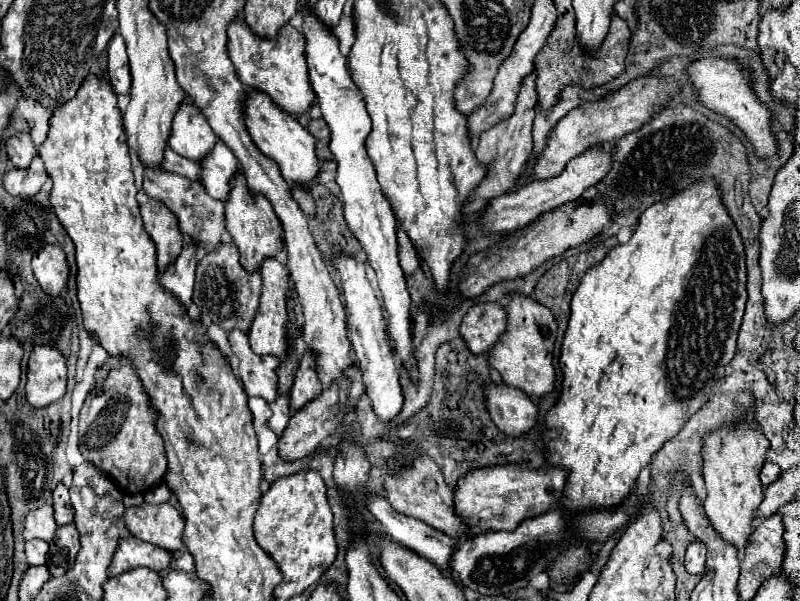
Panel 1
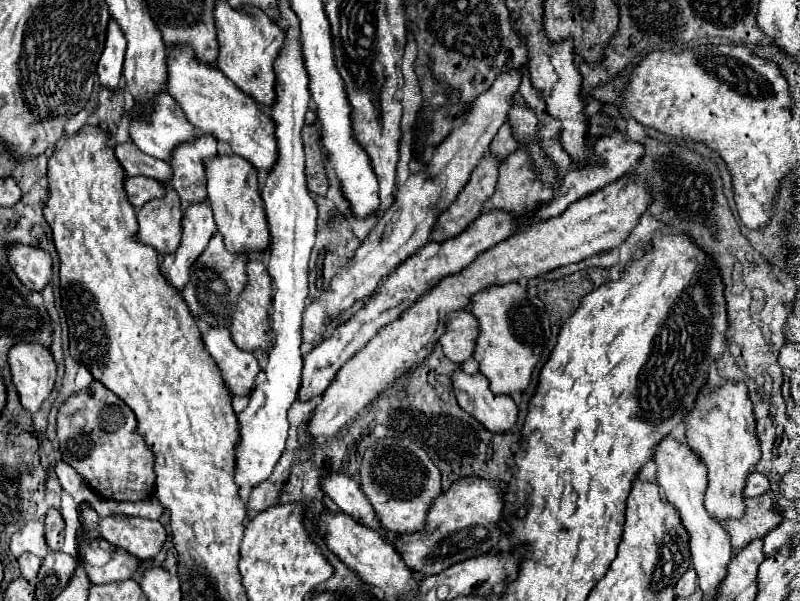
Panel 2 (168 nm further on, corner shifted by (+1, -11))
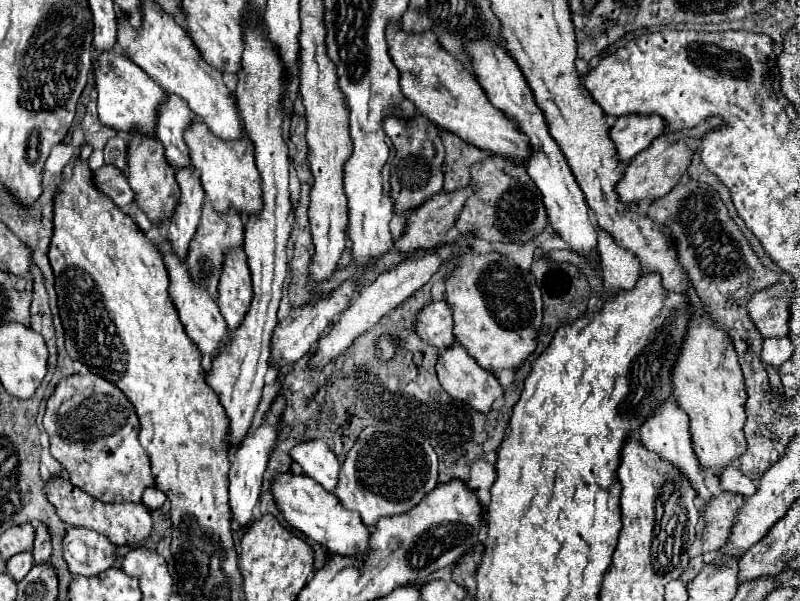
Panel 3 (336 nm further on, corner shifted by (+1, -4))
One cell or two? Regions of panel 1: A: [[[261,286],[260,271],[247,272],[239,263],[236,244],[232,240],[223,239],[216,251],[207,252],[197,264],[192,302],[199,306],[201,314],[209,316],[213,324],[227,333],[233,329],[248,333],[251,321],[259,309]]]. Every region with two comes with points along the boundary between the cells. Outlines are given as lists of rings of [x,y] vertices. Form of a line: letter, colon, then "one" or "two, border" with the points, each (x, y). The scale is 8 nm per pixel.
A: one

